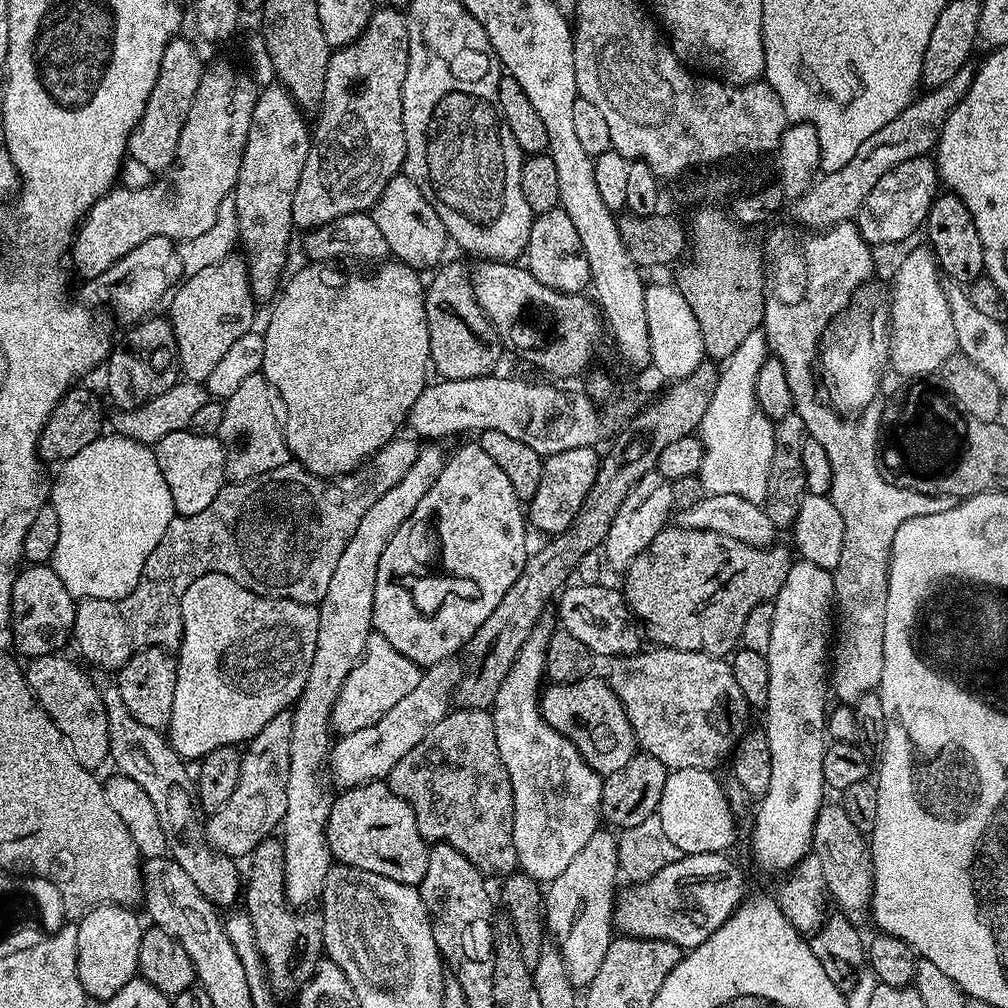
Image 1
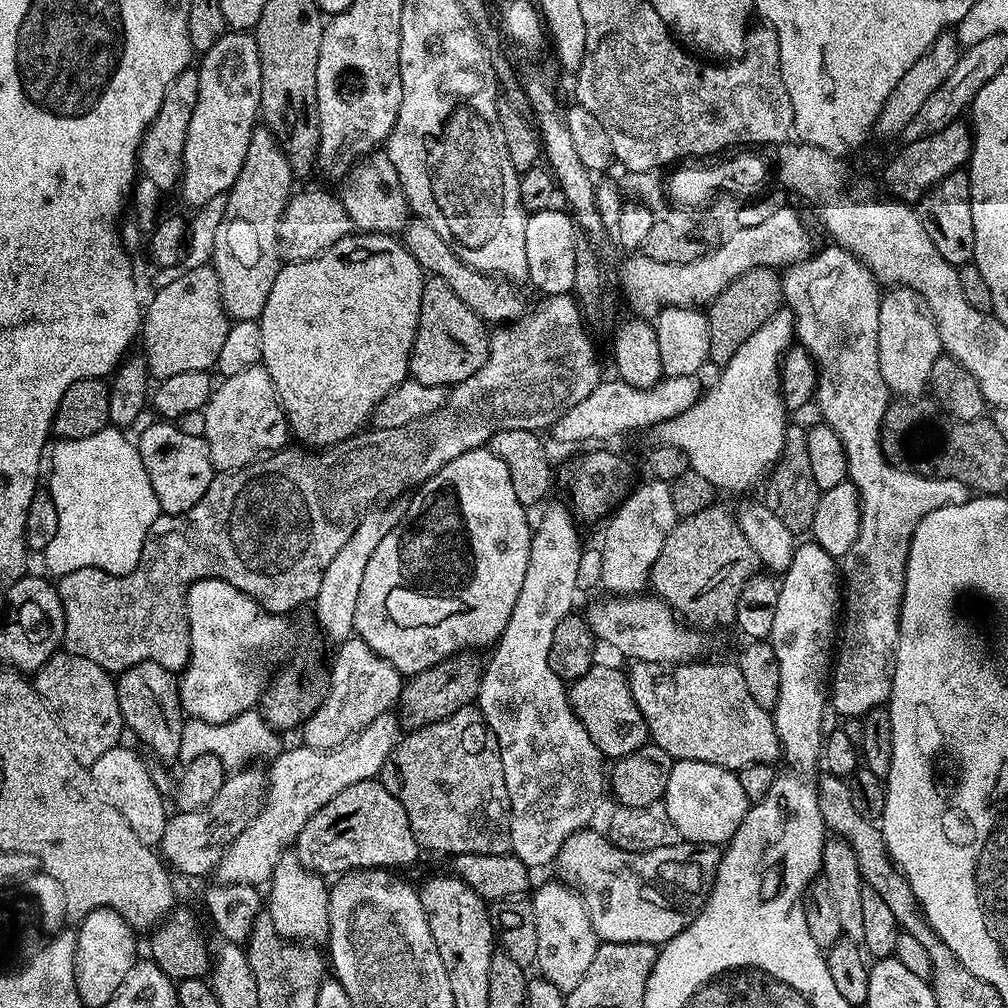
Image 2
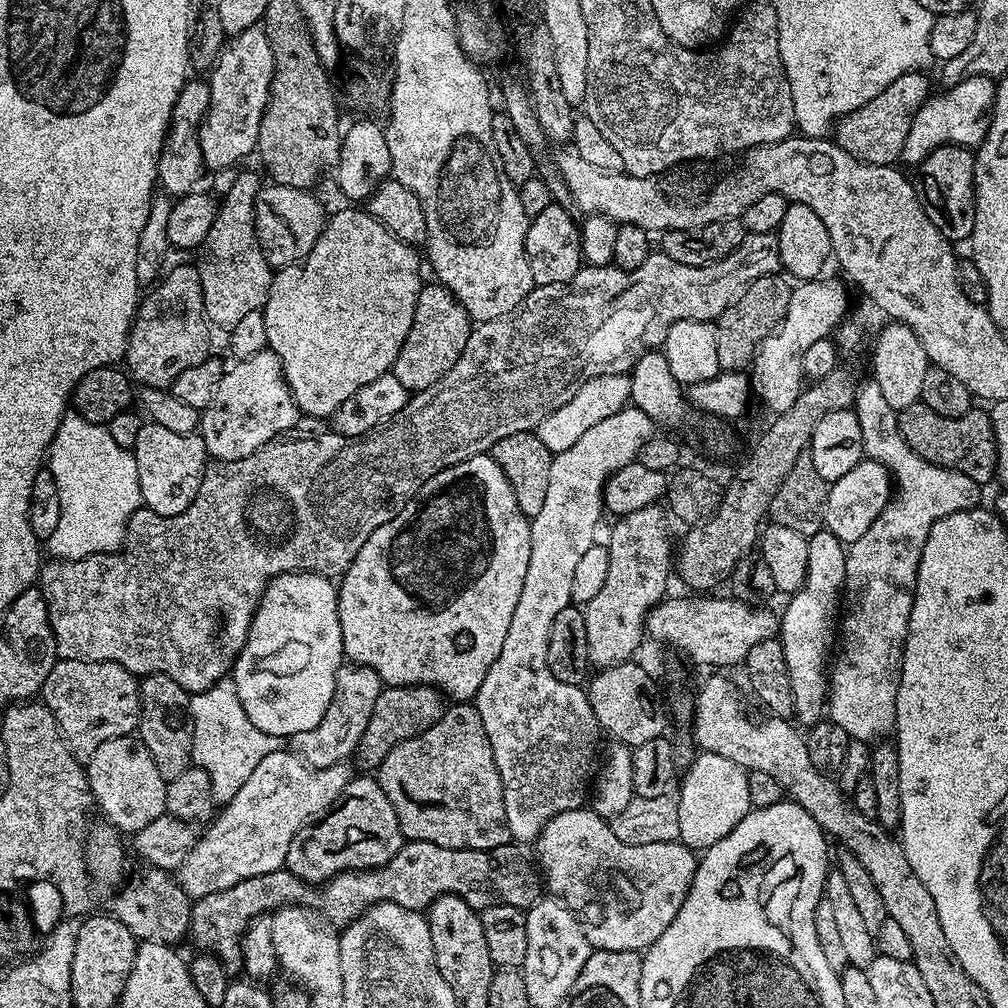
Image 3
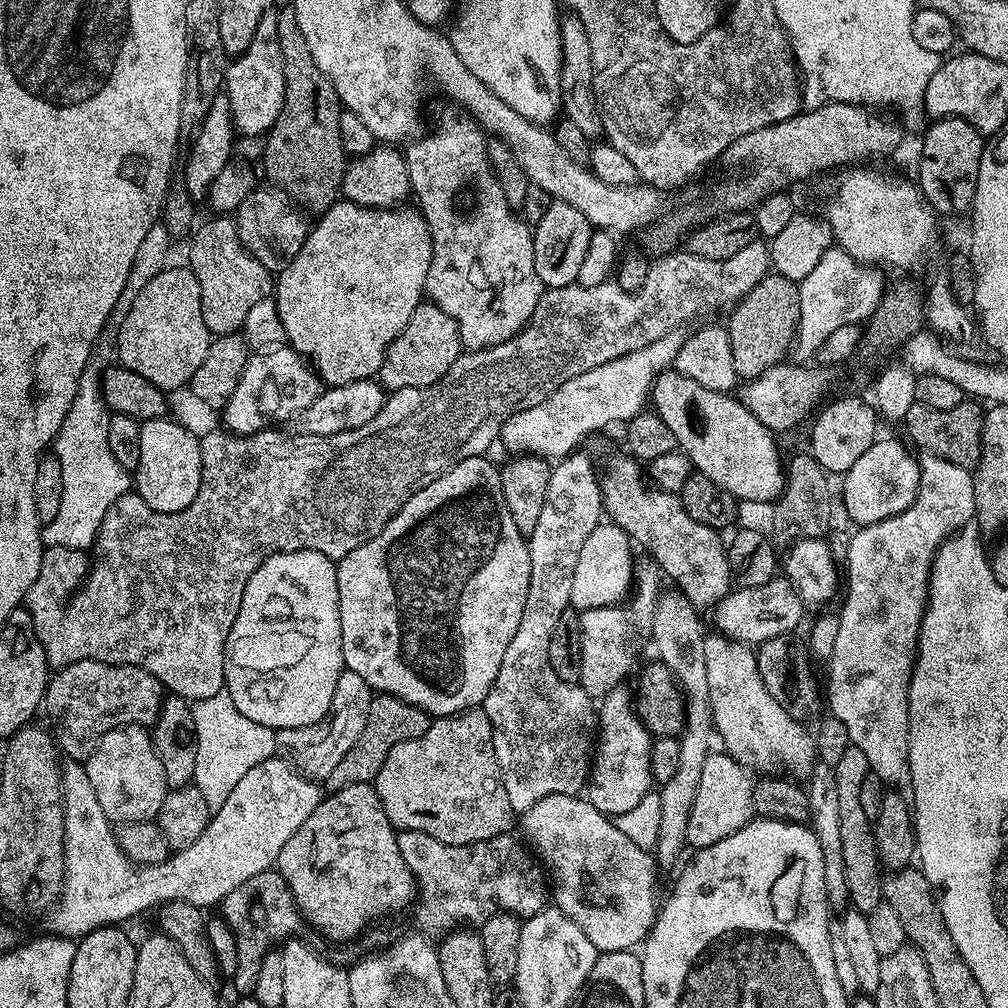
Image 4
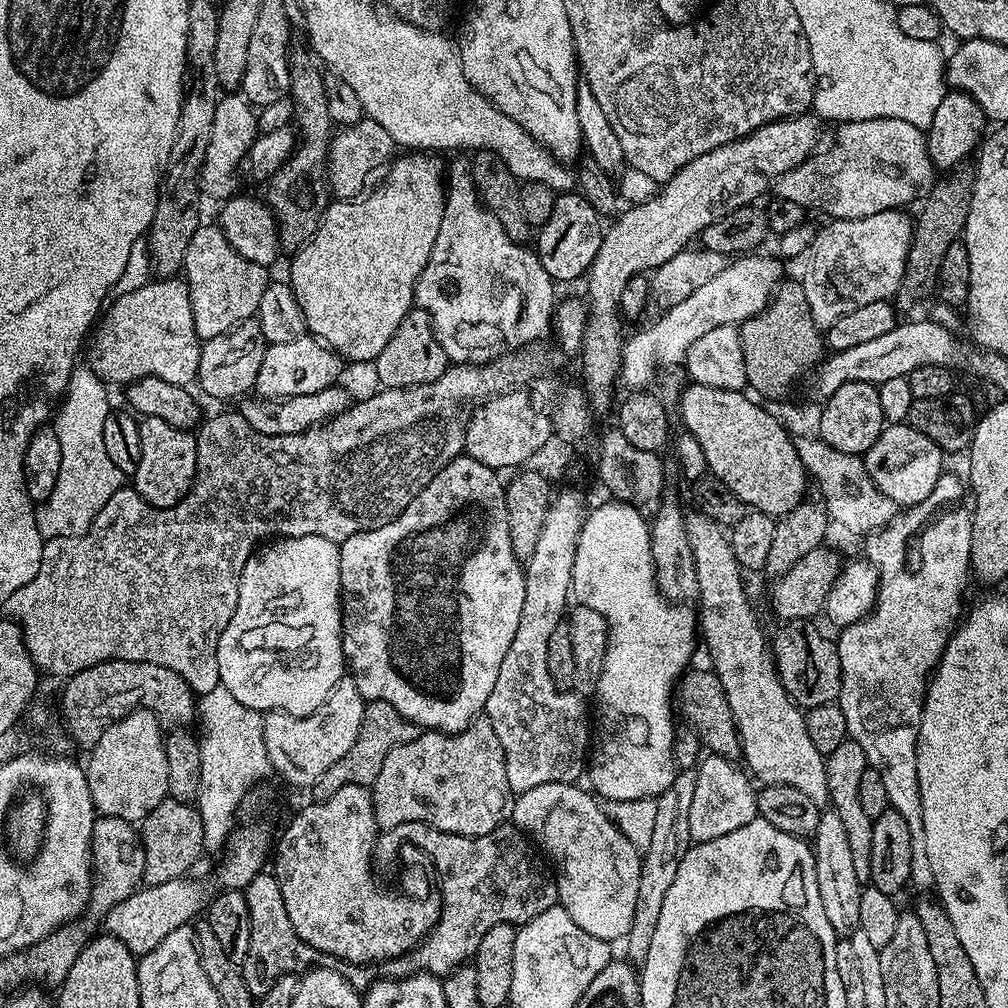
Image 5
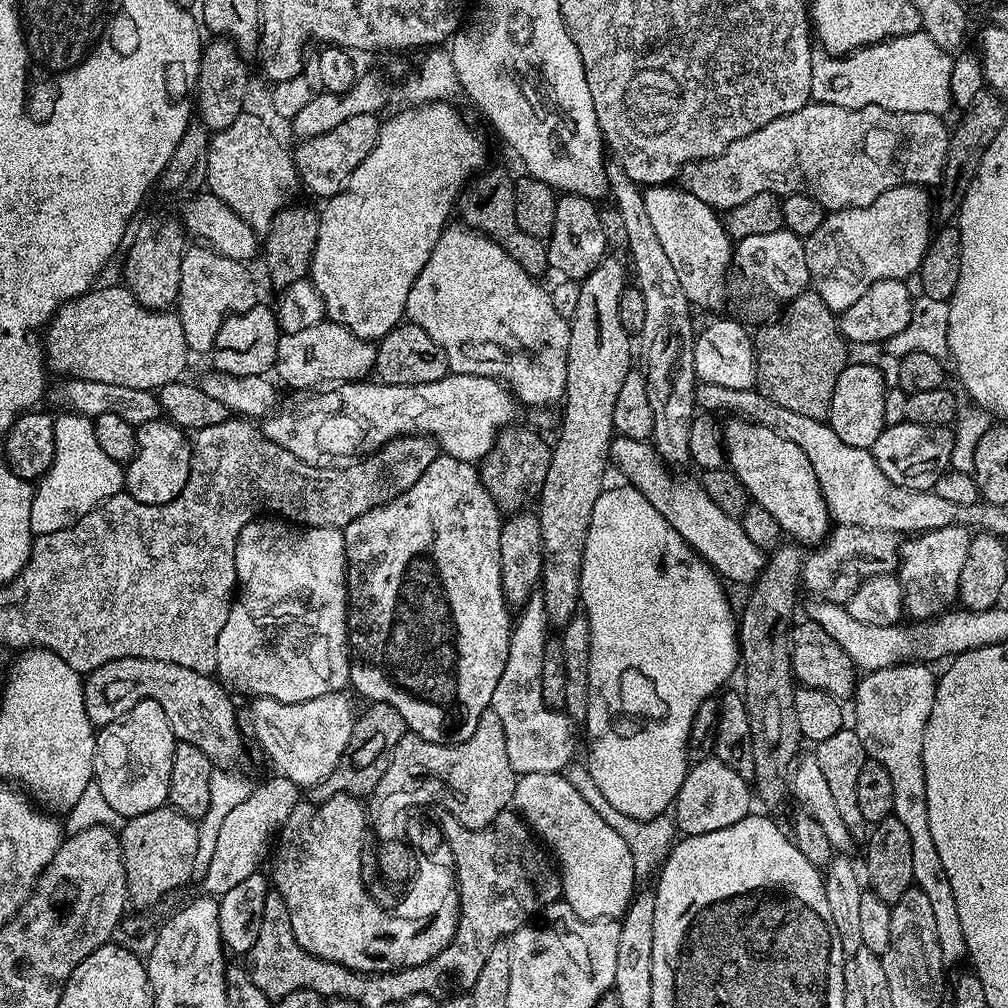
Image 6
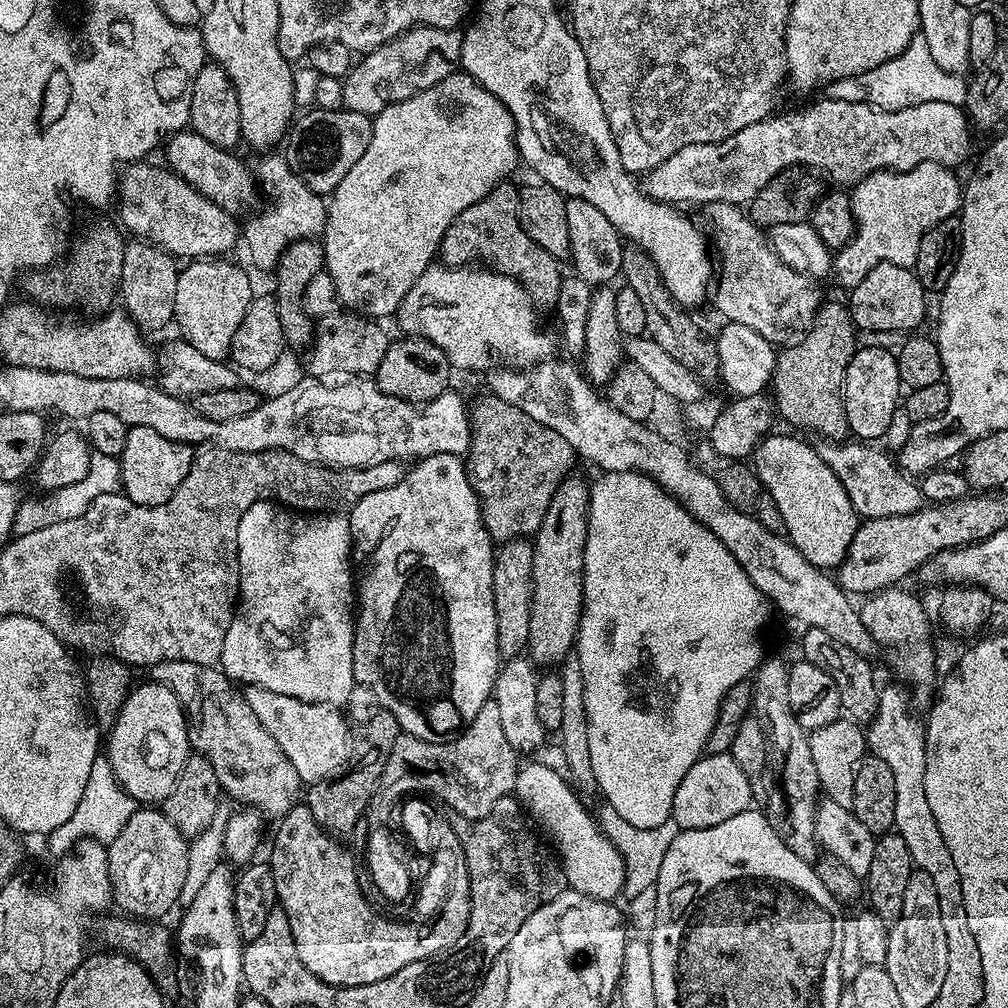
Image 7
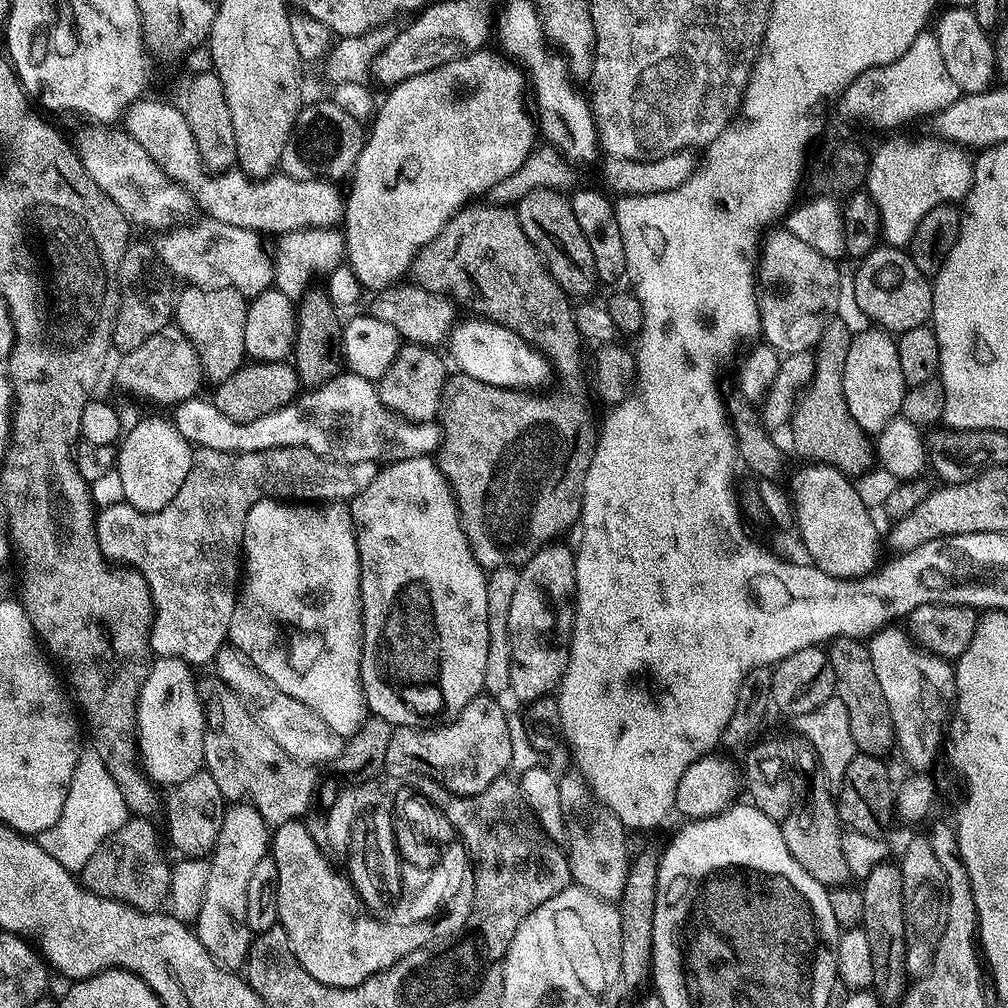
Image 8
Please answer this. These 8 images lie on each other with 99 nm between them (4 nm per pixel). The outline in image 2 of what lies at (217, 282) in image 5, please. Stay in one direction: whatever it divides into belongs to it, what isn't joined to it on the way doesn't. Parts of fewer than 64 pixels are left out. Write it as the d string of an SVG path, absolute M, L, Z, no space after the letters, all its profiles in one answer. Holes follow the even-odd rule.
M257 126L250 138L250 150L246 150L246 162L242 162L242 170L238 170L234 186L226 193L226 210L222 214L222 222L218 224L218 234L214 234L214 250L210 261L210 267L218 274L224 311L233 321L259 320L270 298L270 286L276 284L282 267L280 214L293 195L292 180L294 173L277 133L267 126Z

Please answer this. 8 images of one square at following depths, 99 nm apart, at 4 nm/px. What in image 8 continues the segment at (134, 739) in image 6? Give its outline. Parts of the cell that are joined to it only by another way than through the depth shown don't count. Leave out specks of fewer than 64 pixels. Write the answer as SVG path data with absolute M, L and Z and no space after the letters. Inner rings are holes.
M161 656L151 661L148 673L146 674L146 682L140 688L140 697L136 703L136 750L138 753L138 764L148 780L156 786L161 786L160 784L168 784L167 786L181 784L182 782L186 782L186 778L190 778L190 774L194 774L204 768L204 705L196 690L197 677L192 677L192 672L193 669L185 660Z

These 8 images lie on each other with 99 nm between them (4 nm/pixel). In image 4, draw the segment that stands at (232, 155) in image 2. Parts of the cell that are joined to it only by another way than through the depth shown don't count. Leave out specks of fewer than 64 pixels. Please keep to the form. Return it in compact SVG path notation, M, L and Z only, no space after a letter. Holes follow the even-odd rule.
M276 12L262 14L262 22L258 22L258 30L254 30L254 38L250 46L241 56L229 63L224 73L222 92L229 96L229 110L232 115L232 126L237 133L244 136L266 134L274 126L278 114L284 105L286 78L282 74L282 49L278 47L278 18Z

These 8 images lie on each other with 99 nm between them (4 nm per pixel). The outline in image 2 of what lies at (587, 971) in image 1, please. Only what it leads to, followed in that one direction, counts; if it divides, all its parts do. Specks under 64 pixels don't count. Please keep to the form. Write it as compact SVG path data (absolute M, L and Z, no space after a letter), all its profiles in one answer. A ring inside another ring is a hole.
M563 882L544 884L530 900L538 926L538 954L535 967L540 968L547 983L561 990L577 988L594 962L598 937L583 896Z

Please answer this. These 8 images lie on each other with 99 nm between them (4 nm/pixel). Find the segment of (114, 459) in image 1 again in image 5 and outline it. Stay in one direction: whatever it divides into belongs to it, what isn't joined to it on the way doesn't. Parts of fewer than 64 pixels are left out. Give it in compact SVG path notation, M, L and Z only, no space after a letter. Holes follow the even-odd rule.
M80 364L73 369L64 399L52 420L62 451L58 481L50 498L36 508L36 525L44 539L80 536L92 525L102 506L123 487L124 477L107 455L102 439L102 427L112 411L107 390L107 385L91 367Z

